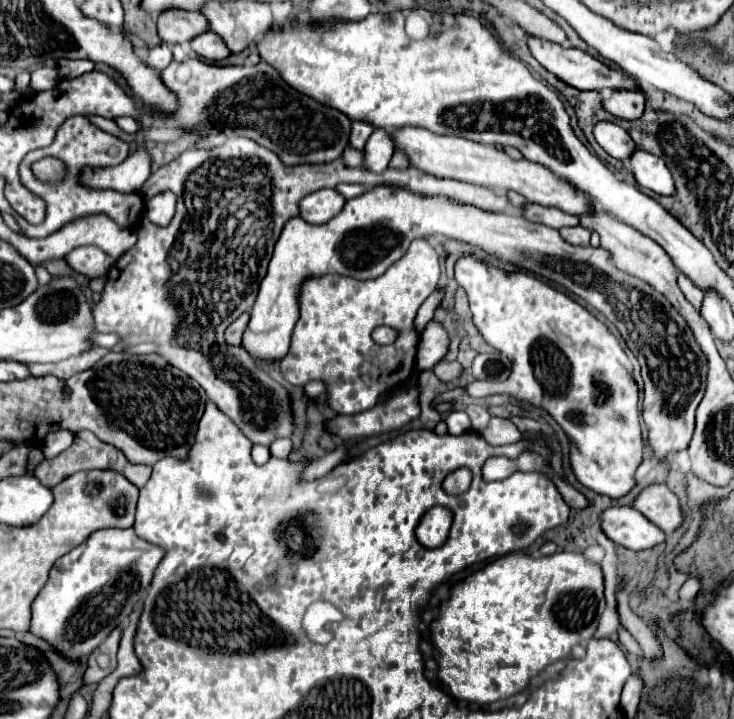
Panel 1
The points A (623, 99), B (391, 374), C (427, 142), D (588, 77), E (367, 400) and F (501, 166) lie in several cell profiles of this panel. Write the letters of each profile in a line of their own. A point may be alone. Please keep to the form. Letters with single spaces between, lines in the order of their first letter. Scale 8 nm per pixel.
A
B E
C F
D

